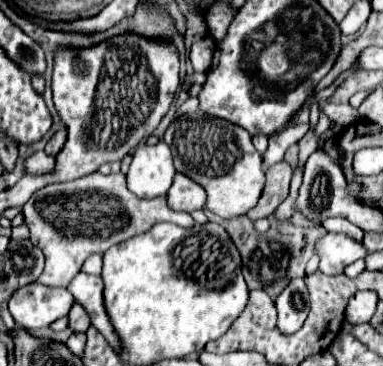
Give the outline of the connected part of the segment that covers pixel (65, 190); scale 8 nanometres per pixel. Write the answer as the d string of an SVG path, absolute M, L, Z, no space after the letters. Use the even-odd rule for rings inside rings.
M91 173L67 183L53 183L39 189L23 205L25 223L31 231L31 241L45 257L45 266L37 283L51 287L67 287L67 283L81 271L91 253L103 253L111 245L131 239L151 229L157 221L169 221L179 227L193 227L195 221L189 213L171 211L165 197L139 199L127 185L125 175Z

